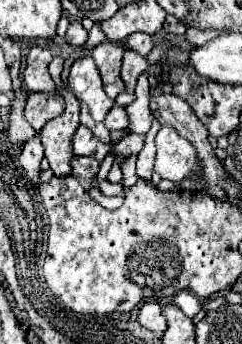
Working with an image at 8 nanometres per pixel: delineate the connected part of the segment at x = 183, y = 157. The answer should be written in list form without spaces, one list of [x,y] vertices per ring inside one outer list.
[[[161,127],[157,137],[157,157],[155,157],[155,171],[169,181],[181,181],[189,177],[197,165],[197,157],[193,147],[179,137],[173,127]]]

